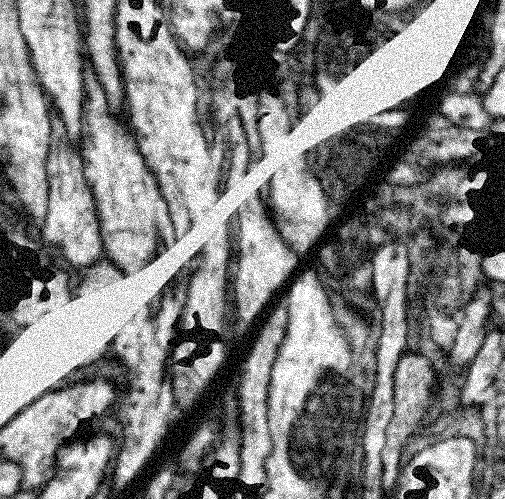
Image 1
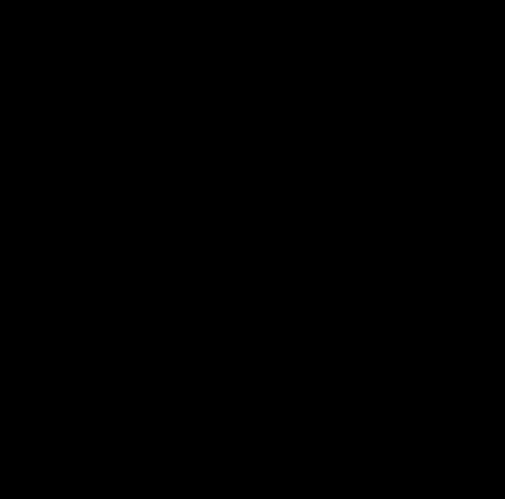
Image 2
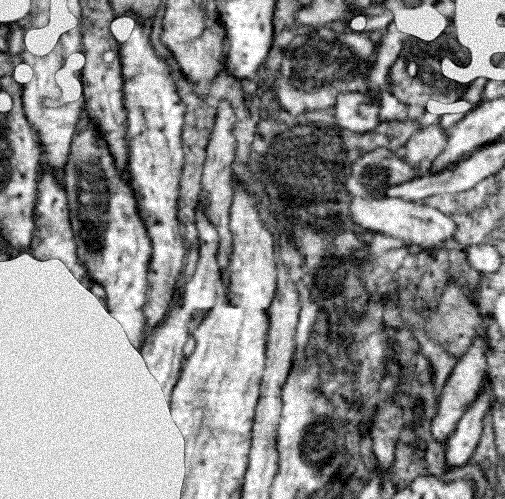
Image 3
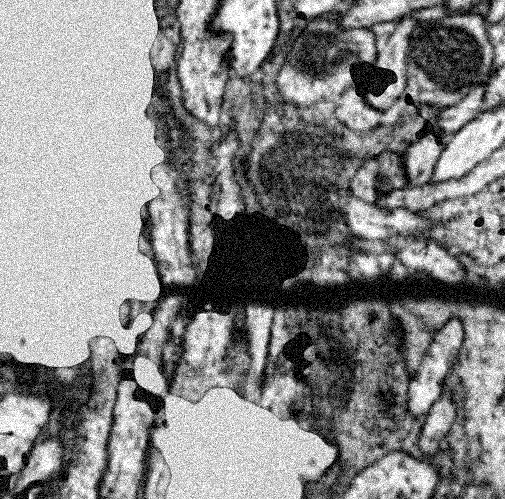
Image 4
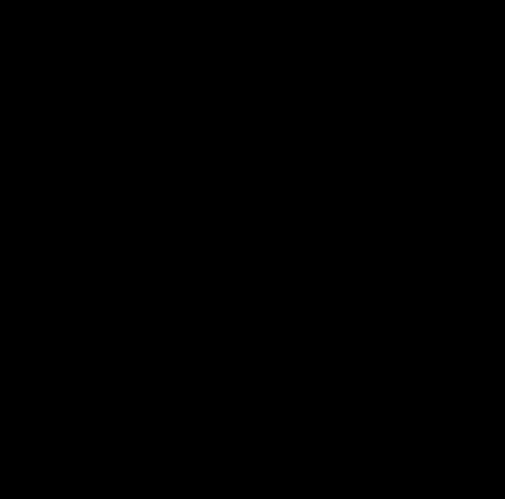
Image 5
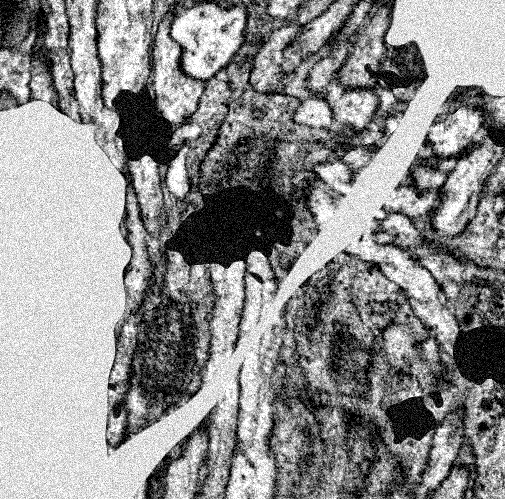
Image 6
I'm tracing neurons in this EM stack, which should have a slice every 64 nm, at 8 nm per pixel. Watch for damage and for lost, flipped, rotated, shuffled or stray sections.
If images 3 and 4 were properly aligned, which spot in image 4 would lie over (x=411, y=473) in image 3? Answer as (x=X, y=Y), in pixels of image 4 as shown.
(x=393, y=442)

